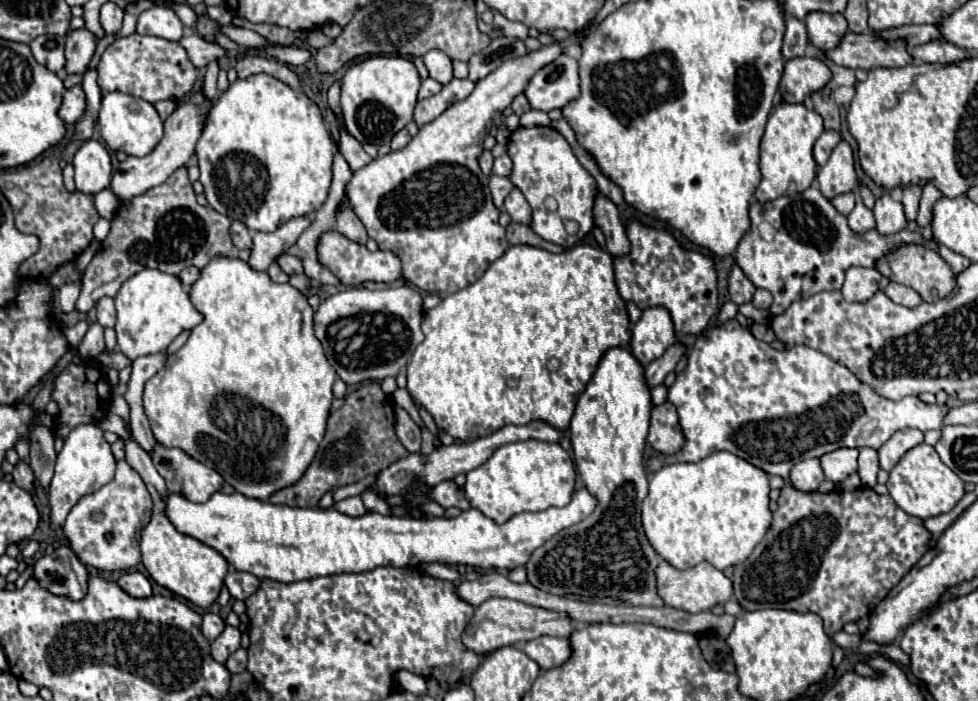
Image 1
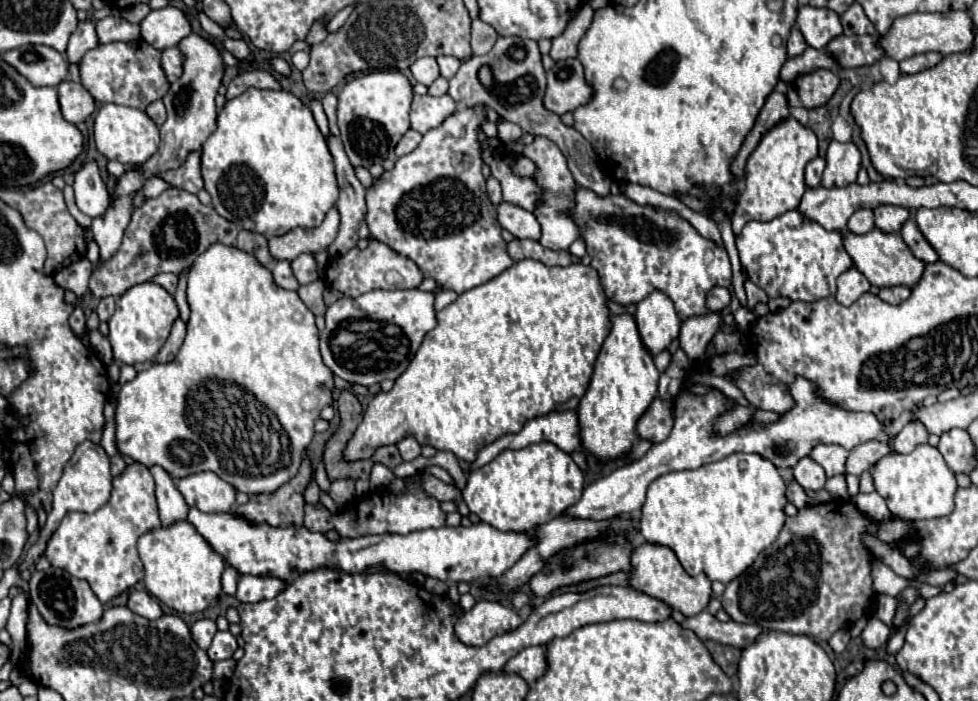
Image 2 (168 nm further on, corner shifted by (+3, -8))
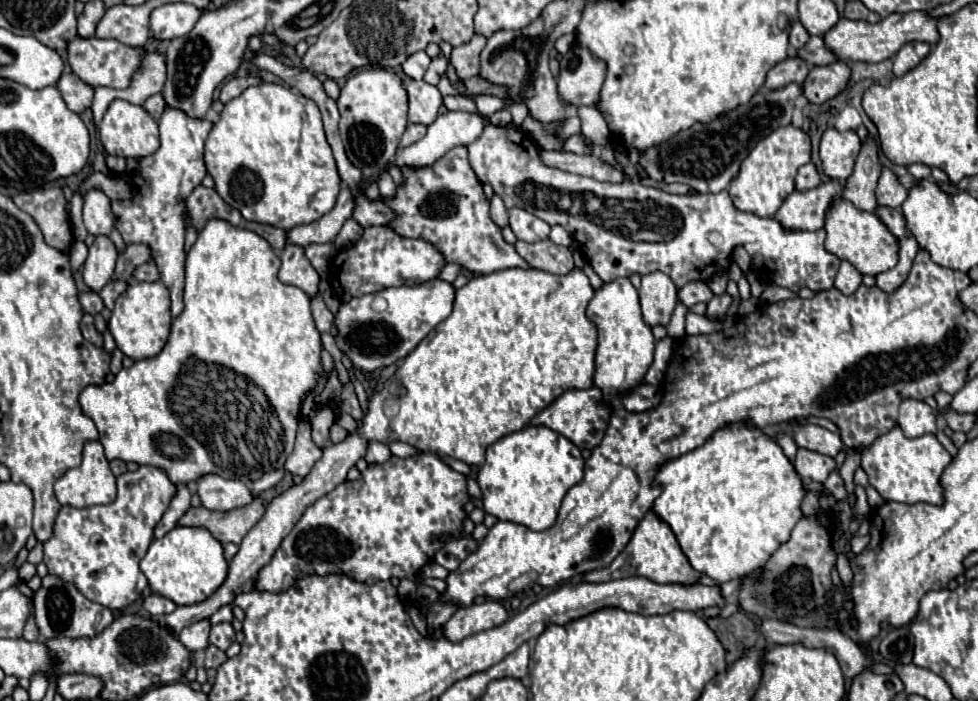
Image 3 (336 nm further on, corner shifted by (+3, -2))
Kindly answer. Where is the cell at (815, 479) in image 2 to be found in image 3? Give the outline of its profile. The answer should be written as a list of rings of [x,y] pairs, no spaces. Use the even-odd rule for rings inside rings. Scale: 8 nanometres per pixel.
[[[798,449],[794,467],[802,479],[812,479],[812,481],[824,483],[836,465],[834,465],[832,457],[826,457],[826,455],[808,451],[808,449]]]

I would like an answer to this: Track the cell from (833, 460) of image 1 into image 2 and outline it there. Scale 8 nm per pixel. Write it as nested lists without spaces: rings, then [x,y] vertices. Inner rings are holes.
[[[818,445],[818,447],[814,447],[810,451],[808,457],[812,457],[818,465],[822,465],[828,477],[846,473],[844,467],[846,467],[848,451],[844,447],[838,447],[838,445]]]

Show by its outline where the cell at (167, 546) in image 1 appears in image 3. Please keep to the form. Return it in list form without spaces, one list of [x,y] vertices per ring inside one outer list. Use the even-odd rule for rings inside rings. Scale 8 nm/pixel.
[[[174,527],[160,539],[154,539],[140,559],[140,569],[154,593],[168,597],[176,605],[194,605],[210,597],[226,579],[228,563],[222,555],[222,543],[204,527]]]

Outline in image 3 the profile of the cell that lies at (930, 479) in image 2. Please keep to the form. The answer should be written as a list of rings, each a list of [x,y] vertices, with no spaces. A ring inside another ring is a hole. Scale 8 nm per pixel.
[[[894,427],[886,435],[878,437],[870,447],[862,451],[862,469],[868,475],[870,485],[886,499],[886,501],[896,501],[896,503],[928,503],[928,505],[944,505],[944,487],[942,487],[942,473],[944,469],[952,463],[952,457],[948,451],[942,447],[942,443],[936,439],[936,435],[922,435],[916,439],[908,439],[900,427]]]

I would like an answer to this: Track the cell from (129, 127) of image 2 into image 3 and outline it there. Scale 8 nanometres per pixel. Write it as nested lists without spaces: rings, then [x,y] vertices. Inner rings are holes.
[[[112,101],[100,123],[100,141],[108,155],[118,157],[146,157],[158,149],[158,123],[140,107],[126,101]]]

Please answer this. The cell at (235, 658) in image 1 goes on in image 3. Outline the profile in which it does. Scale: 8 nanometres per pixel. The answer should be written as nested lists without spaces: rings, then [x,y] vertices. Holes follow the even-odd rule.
[[[208,645],[208,647],[206,647],[206,661],[204,661],[206,667],[214,667],[214,669],[218,669],[226,659],[228,659],[226,653],[220,651],[218,647],[214,647],[214,645]]]

